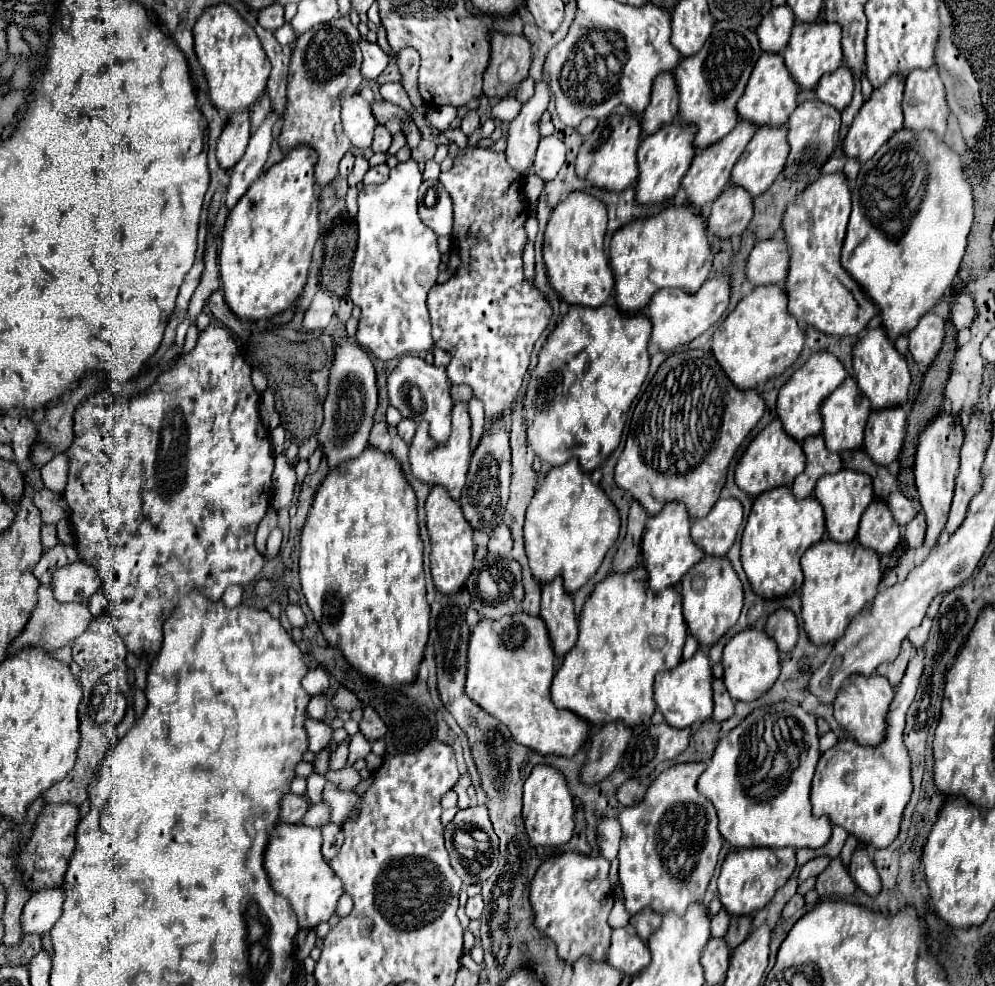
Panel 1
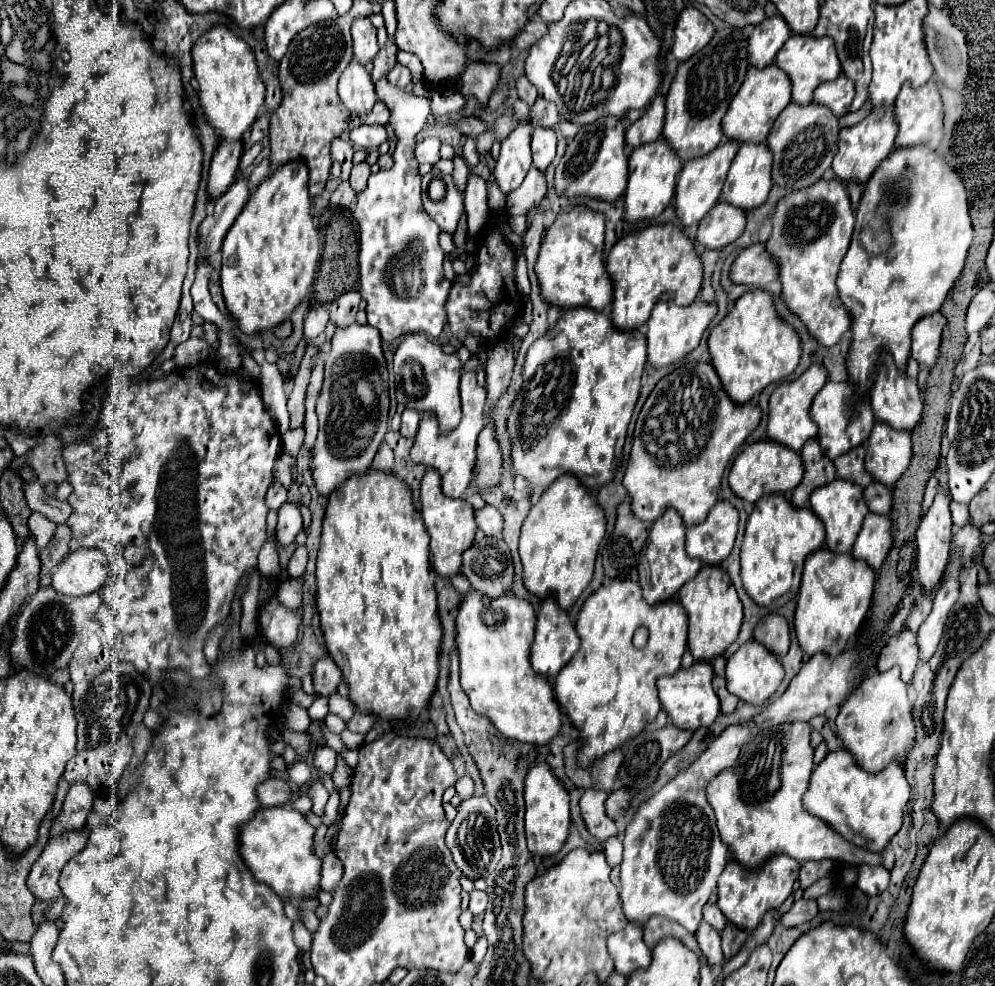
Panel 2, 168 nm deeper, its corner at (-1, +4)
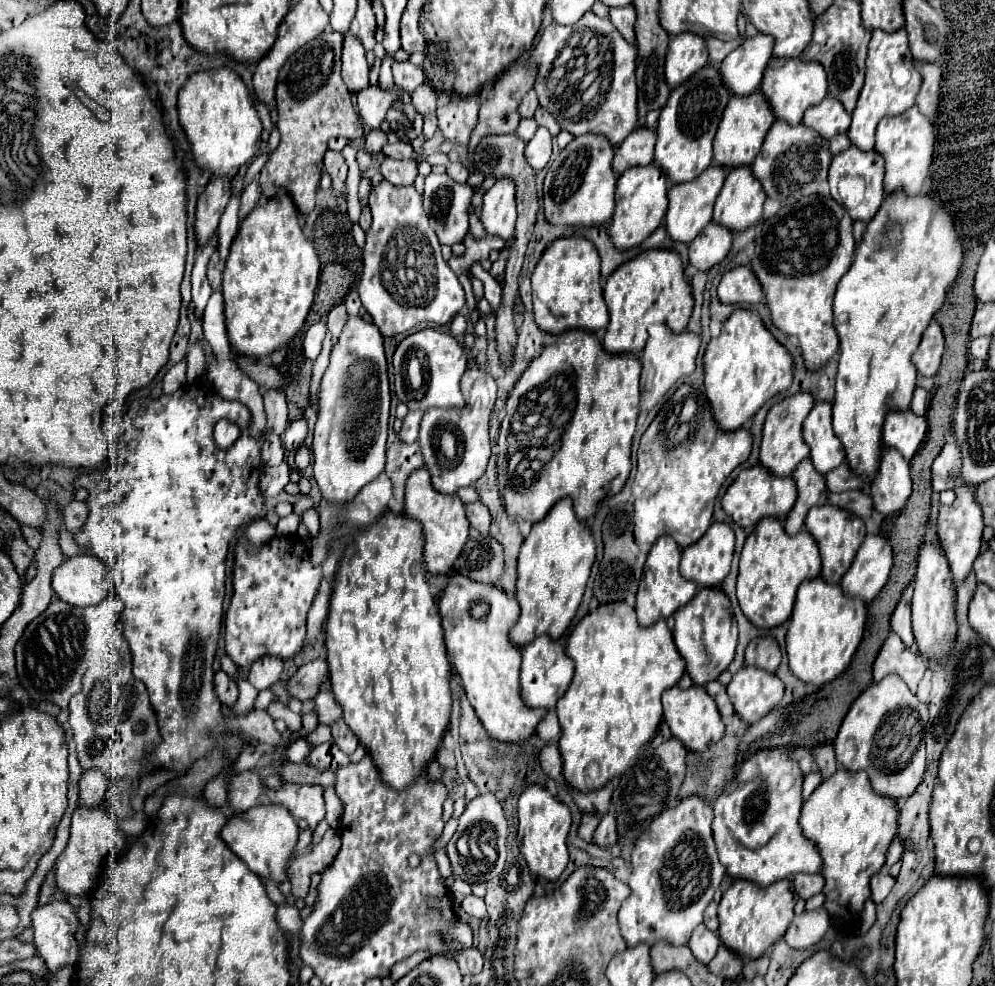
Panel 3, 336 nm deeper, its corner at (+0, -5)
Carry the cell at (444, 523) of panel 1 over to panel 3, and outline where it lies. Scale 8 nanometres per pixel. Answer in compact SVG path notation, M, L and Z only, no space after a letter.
M425 468L417 470L417 474L409 476L405 484L405 516L421 522L423 526L423 560L431 574L449 574L453 562L461 554L467 538L469 538L469 520L465 516L465 506L457 494L441 494L433 490L429 472Z

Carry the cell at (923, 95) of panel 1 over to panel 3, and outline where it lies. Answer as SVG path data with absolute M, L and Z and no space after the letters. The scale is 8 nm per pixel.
M917 106L907 112L891 118L883 118L875 132L875 150L885 160L885 196L891 196L897 190L903 190L907 196L917 196L923 188L923 182L929 174L929 166L933 162L933 124L925 118Z

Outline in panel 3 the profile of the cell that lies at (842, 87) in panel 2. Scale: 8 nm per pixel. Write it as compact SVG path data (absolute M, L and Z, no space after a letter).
M827 96L823 102L819 102L817 106L811 106L805 112L803 124L813 128L815 132L819 132L823 138L829 140L835 134L847 132L847 128L851 124L851 114L845 112L845 108L841 106L841 102L837 98Z

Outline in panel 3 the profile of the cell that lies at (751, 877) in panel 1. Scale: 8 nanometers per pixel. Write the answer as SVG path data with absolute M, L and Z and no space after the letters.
M735 880L719 902L719 938L721 942L741 958L757 960L769 948L783 938L793 922L793 882L779 880L767 888L761 888L749 880Z

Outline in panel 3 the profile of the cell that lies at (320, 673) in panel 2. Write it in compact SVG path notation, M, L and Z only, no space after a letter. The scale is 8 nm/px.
M317 658L309 664L297 668L297 672L287 680L287 692L291 698L301 702L311 700L317 692L328 672L327 663L323 658Z

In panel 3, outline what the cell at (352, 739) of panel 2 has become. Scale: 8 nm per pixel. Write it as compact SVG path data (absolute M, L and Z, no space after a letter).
M299 738L299 740L295 740L295 742L289 744L289 748L287 748L287 758L298 764L305 763L305 758L307 758L309 750L311 750L311 748L309 748L307 740L301 740L301 738Z

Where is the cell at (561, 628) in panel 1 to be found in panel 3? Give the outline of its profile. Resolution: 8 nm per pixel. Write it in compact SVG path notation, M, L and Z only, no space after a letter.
M539 636L535 638L529 646L523 648L523 662L521 662L521 678L519 678L519 688L523 702L529 708L545 708L545 710L555 710L557 700L565 694L569 688L569 682L573 678L573 660L567 658L565 648L561 642L553 642L549 636Z

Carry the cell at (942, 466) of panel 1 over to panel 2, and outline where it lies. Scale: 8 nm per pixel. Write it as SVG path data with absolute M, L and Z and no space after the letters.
M938 483L936 499L930 511L922 517L920 527L916 531L916 565L918 575L916 581L926 589L932 589L948 563L948 551L952 541L952 519L950 519L950 495L946 485Z

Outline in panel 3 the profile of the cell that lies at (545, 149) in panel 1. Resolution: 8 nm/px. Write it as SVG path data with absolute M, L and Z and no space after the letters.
M539 128L535 136L525 146L525 158L535 170L543 170L551 158L551 134L545 128Z

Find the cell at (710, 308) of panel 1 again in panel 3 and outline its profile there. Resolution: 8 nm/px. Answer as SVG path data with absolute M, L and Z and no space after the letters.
M653 324L649 328L649 340L647 340L647 346L641 354L641 366L643 366L643 372L641 372L641 412L651 412L659 400L665 398L665 394L671 390L671 386L689 376L693 370L695 370L695 356L697 356L697 350L699 350L699 344L701 344L701 338L697 334L691 334L691 332L683 332L683 334L671 334L671 330L667 326L661 326L661 324Z

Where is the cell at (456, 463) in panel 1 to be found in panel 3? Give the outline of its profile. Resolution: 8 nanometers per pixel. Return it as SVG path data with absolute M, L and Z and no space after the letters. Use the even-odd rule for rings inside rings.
M467 368L461 378L465 406L461 410L427 410L421 420L419 444L425 460L425 468L431 474L431 484L435 490L443 494L455 494L463 486L471 486L487 468L491 446L489 446L489 416L493 412L493 404L497 398L495 380L483 372L481 368ZM443 432L451 432L455 438L455 452L443 452L441 436Z

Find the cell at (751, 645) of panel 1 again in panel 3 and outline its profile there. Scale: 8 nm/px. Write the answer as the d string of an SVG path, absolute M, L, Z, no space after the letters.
M743 666L737 674L733 674L733 680L727 686L727 694L737 716L747 726L751 726L779 706L785 694L785 686L771 672Z

